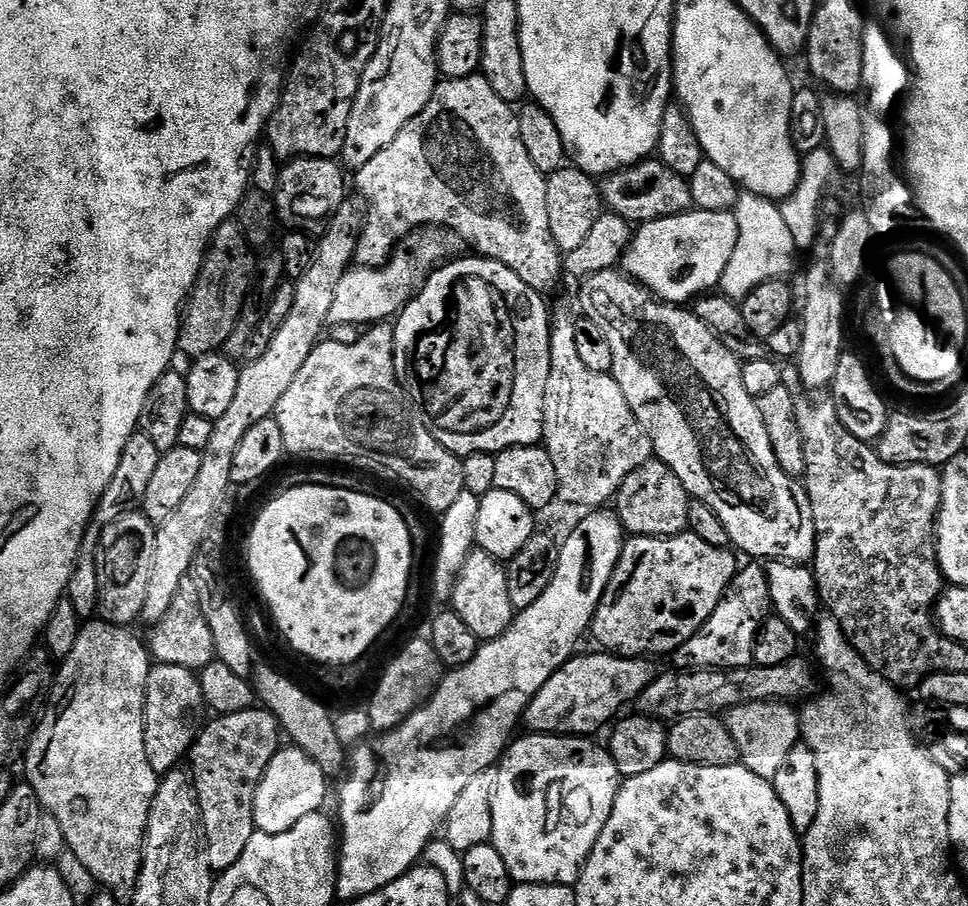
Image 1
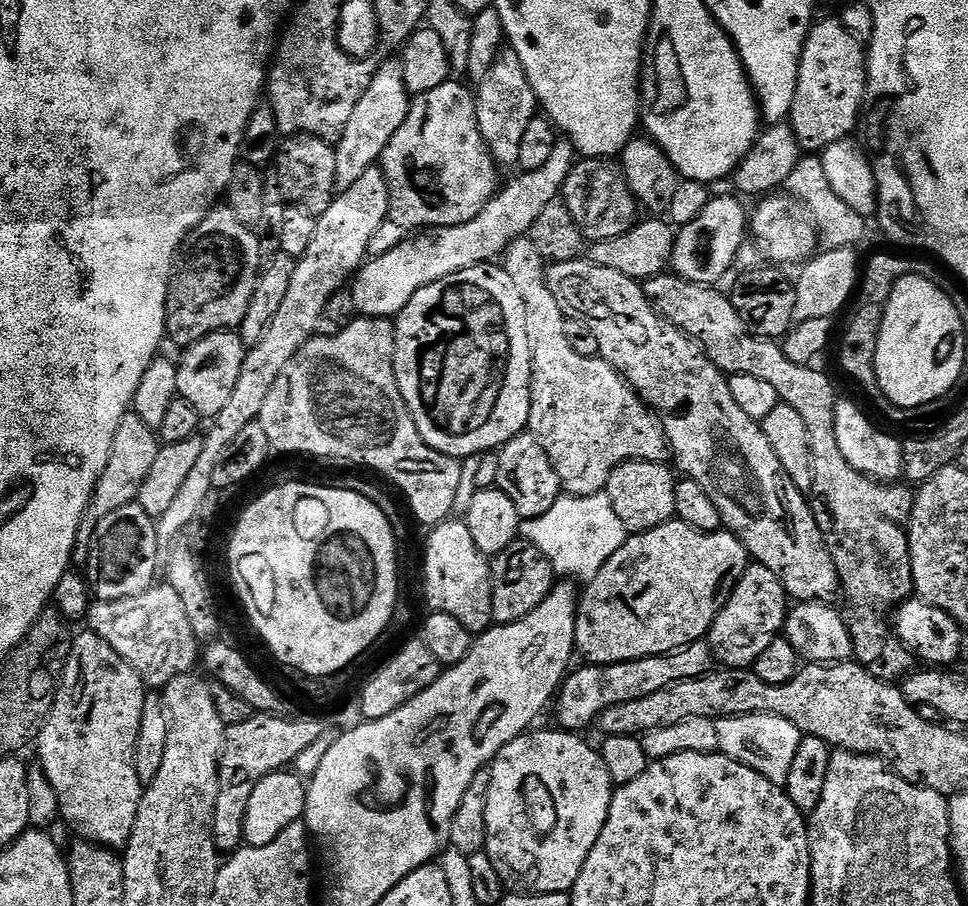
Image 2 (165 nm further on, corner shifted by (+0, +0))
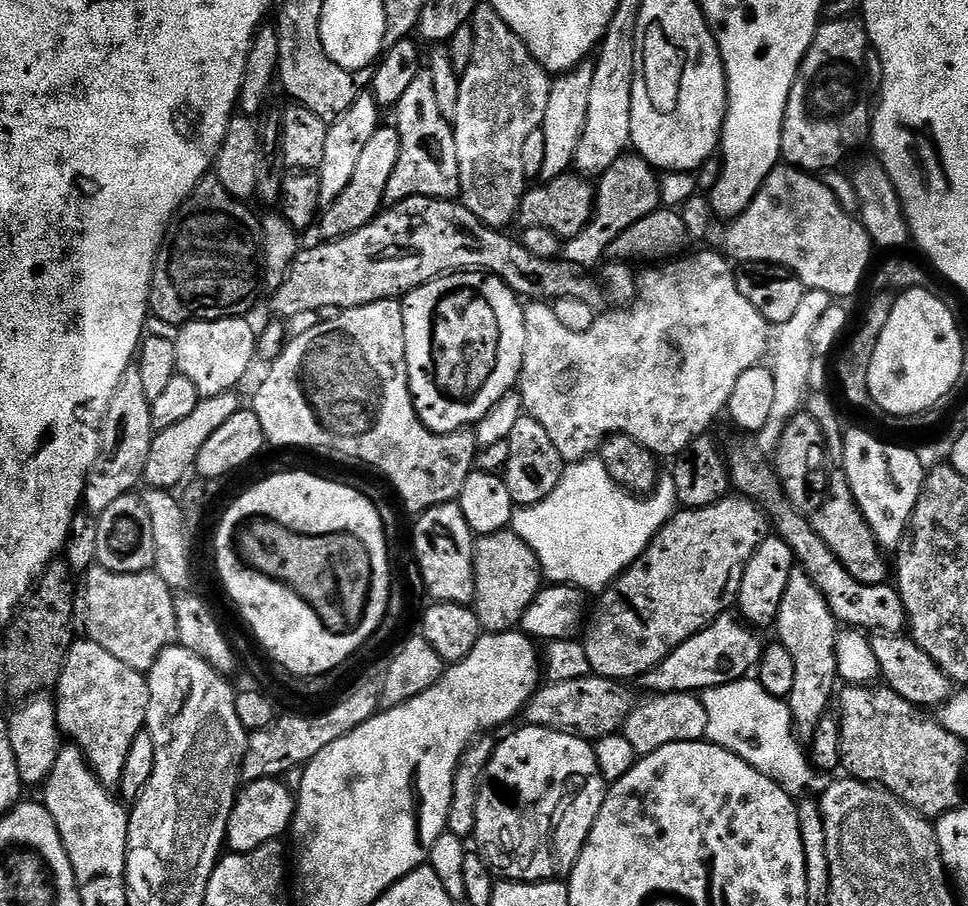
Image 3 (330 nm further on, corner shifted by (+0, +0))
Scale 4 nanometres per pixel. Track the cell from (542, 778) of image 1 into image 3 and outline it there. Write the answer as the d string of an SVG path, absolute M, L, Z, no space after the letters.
M520 726L517 732L512 732L503 741L497 743L494 754L484 771L484 779L480 782L480 793L478 794L478 810L476 811L476 830L474 840L477 840L479 851L482 853L489 865L504 880L517 882L543 882L546 880L560 880L572 875L572 867L578 862L578 854L582 854L582 846L598 818L598 810L602 810L606 781L600 773L600 757L597 749L587 740L580 736L571 736L569 732L558 732L554 728L533 728L531 726Z

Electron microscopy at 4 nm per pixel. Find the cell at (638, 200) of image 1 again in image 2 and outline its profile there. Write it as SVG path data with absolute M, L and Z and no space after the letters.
M580 158L572 165L562 189L562 199L585 241L609 240L626 234L638 223L638 203L628 188L621 165L612 158Z

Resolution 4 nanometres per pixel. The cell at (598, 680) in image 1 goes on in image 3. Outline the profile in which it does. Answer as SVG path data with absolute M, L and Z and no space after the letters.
M721 614L712 624L707 624L702 631L686 638L658 666L651 668L646 675L639 677L648 694L662 692L690 692L703 694L708 688L717 688L745 679L748 672L760 663L760 655L765 650L765 641L755 636L757 633L739 615Z

